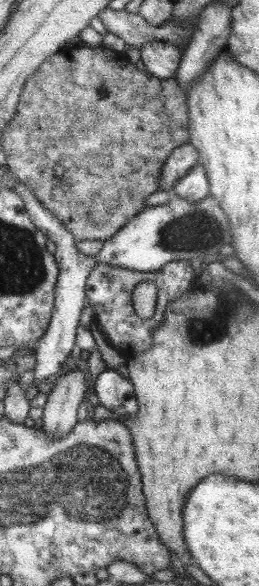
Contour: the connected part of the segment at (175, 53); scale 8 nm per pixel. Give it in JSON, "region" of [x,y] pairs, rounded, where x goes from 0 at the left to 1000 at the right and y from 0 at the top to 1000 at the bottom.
{"region":[[[610,68],[548,75],[537,92],[560,119],[625,135],[664,131],[687,116],[699,96],[676,77]]]}

